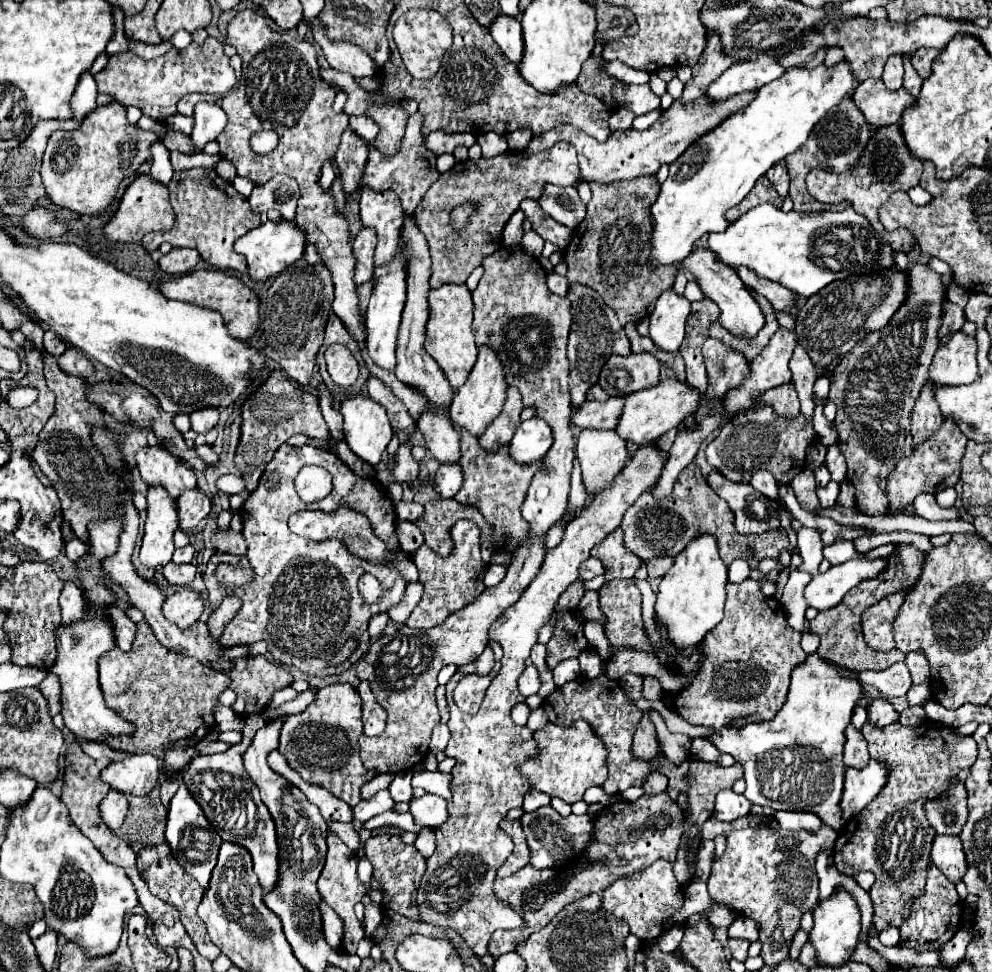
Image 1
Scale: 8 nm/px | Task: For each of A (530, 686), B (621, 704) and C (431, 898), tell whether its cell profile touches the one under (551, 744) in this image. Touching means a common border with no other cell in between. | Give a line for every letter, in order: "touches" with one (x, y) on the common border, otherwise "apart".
A: apart
B: touches (595, 734)
C: touches (525, 759)

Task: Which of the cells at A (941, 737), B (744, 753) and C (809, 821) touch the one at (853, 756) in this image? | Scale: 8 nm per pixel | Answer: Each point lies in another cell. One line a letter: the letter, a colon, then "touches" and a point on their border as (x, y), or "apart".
A: touches (866, 744)
B: touches (843, 745)
C: apart

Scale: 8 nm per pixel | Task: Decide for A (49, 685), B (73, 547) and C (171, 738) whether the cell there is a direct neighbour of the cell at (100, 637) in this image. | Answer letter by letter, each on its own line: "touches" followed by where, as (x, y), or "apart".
A: touches (61, 687)
B: touches (84, 554)
C: touches (104, 700)

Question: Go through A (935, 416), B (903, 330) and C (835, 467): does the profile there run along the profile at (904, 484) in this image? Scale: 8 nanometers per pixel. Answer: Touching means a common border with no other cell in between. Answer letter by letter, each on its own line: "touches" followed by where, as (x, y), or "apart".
A: touches (931, 436)
B: touches (889, 475)
C: apart

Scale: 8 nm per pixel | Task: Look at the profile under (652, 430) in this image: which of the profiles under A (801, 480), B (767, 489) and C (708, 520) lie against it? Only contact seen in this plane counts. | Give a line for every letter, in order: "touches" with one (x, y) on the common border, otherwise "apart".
A: apart
B: apart
C: apart

